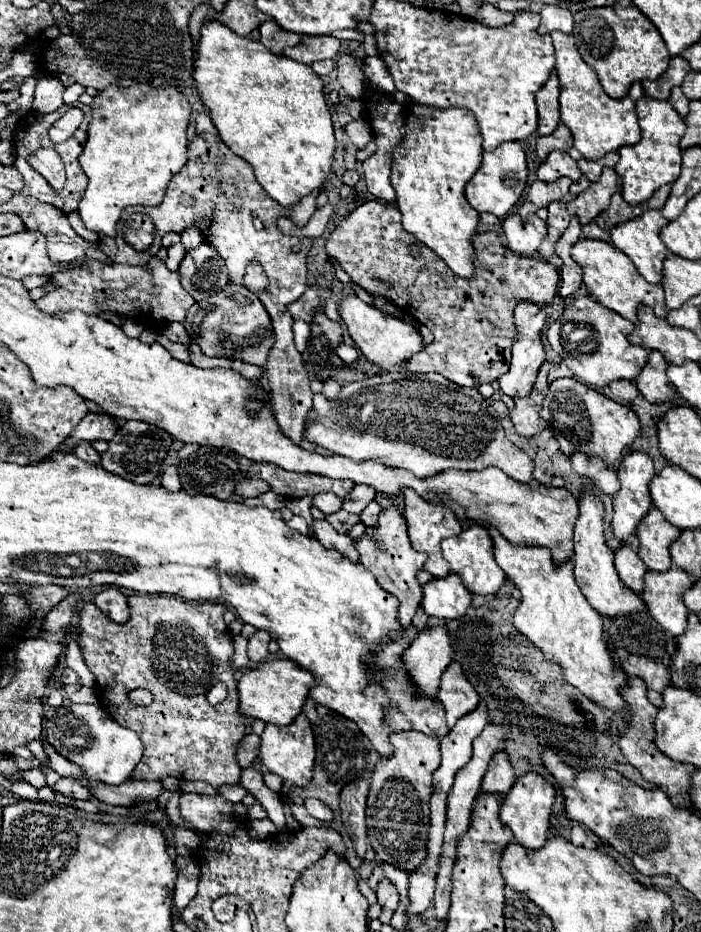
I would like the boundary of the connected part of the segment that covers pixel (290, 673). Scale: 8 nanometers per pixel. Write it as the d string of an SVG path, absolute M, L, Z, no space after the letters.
M268 659L262 665L246 671L238 681L238 699L240 699L240 711L248 717L262 719L264 723L274 725L290 725L302 711L302 705L310 693L310 689L316 685L314 675L298 667L290 659Z

